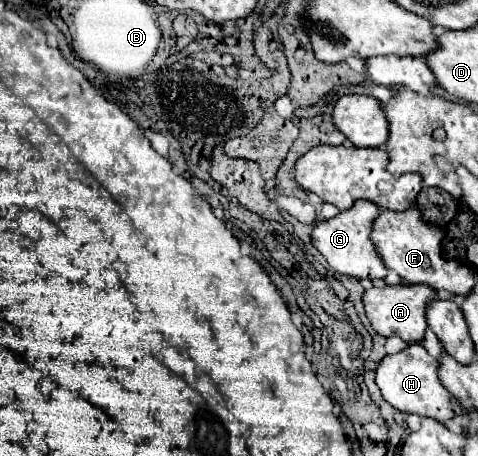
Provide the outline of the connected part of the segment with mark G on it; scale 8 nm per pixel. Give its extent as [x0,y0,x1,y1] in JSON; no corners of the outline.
[311,200,387,280]

